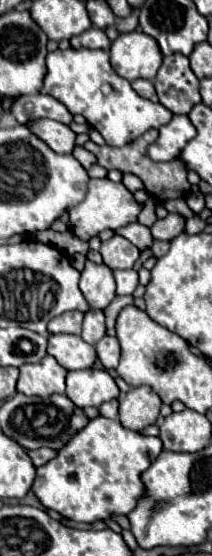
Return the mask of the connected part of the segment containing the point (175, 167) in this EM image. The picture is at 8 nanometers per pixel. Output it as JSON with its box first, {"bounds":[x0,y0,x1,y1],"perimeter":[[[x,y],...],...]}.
{"bounds":[84,130,190,202],"perimeter":[[[148,130],[146,134],[142,134],[140,138],[136,138],[134,142],[130,142],[130,144],[126,144],[126,146],[122,146],[122,148],[114,148],[114,146],[108,146],[108,144],[98,146],[98,144],[94,144],[92,140],[88,140],[88,142],[84,144],[84,148],[90,150],[92,154],[96,154],[100,166],[104,166],[104,168],[108,168],[108,170],[120,170],[120,172],[124,172],[124,174],[134,174],[134,176],[138,176],[138,178],[144,182],[144,188],[146,188],[154,198],[158,198],[158,200],[162,200],[162,202],[166,202],[166,200],[170,200],[170,198],[182,198],[182,196],[186,196],[186,194],[190,192],[190,182],[186,180],[186,172],[188,172],[188,170],[184,168],[184,162],[182,162],[180,158],[178,158],[178,160],[172,160],[172,162],[154,162],[154,160],[146,154],[146,148],[148,148],[148,144],[152,144],[156,138],[158,138],[158,130]]]}

